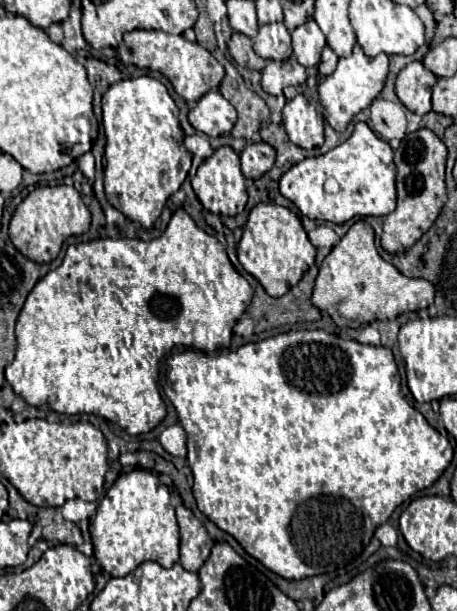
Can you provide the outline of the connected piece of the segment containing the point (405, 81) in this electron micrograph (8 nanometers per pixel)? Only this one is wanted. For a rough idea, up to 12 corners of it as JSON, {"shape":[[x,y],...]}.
{"shape":[[410,62],[396,78],[396,94],[422,116],[438,78],[422,62]]}

